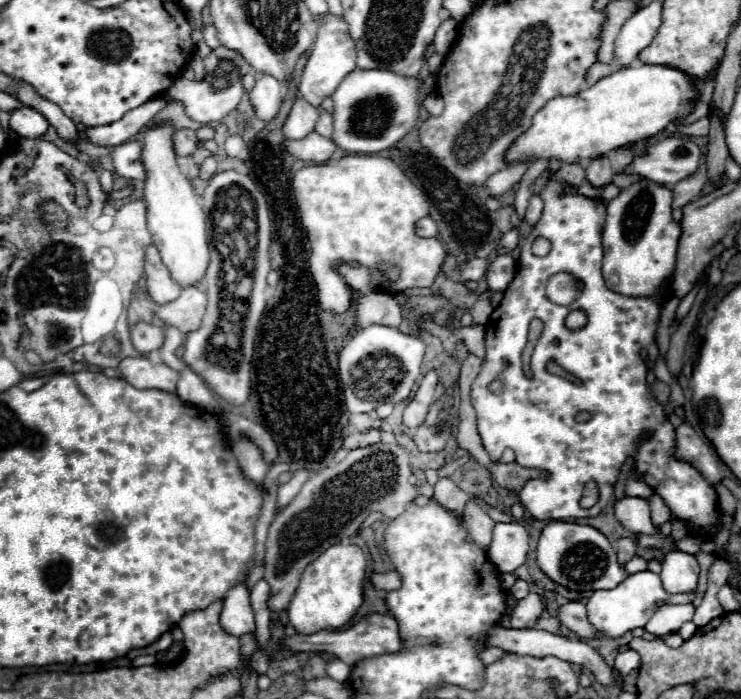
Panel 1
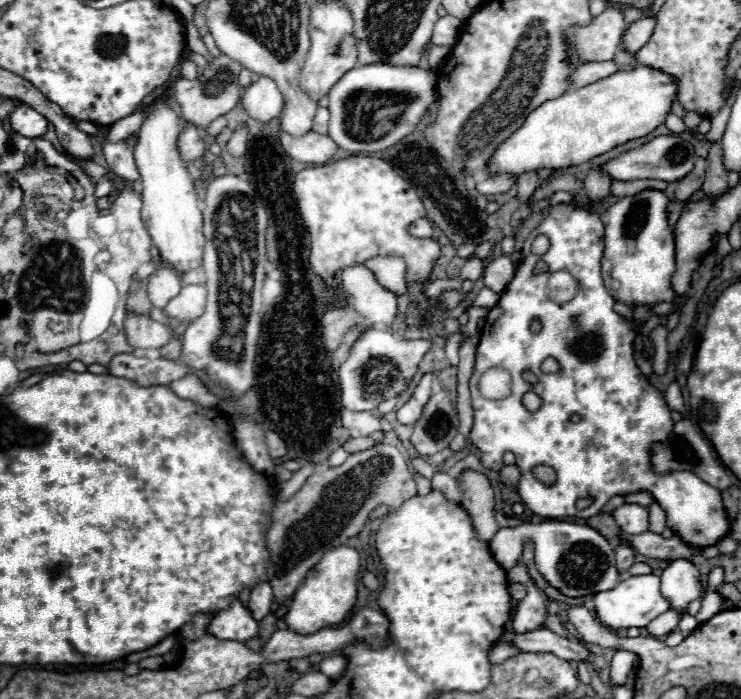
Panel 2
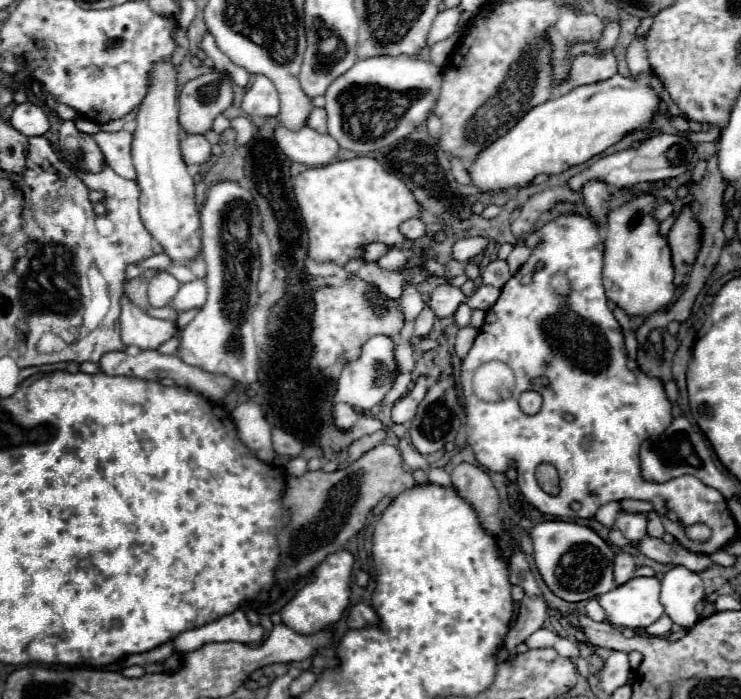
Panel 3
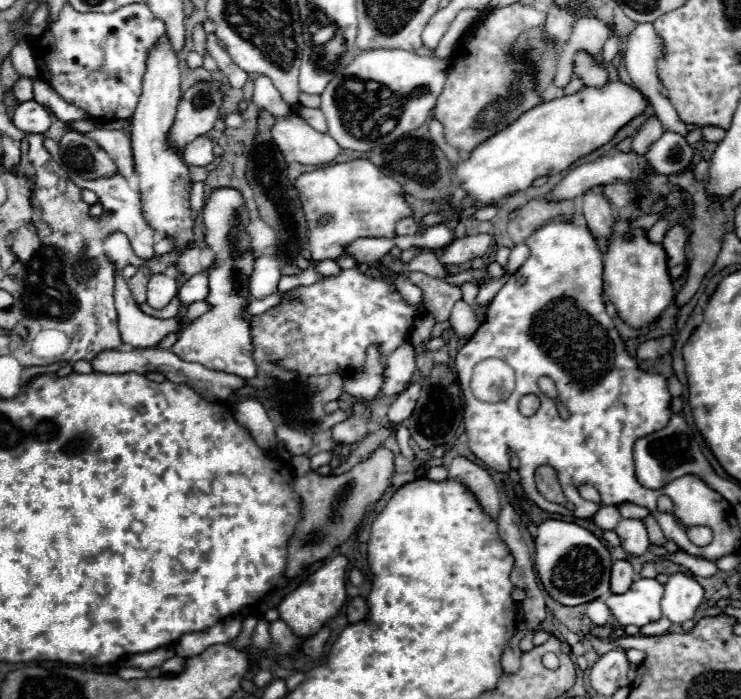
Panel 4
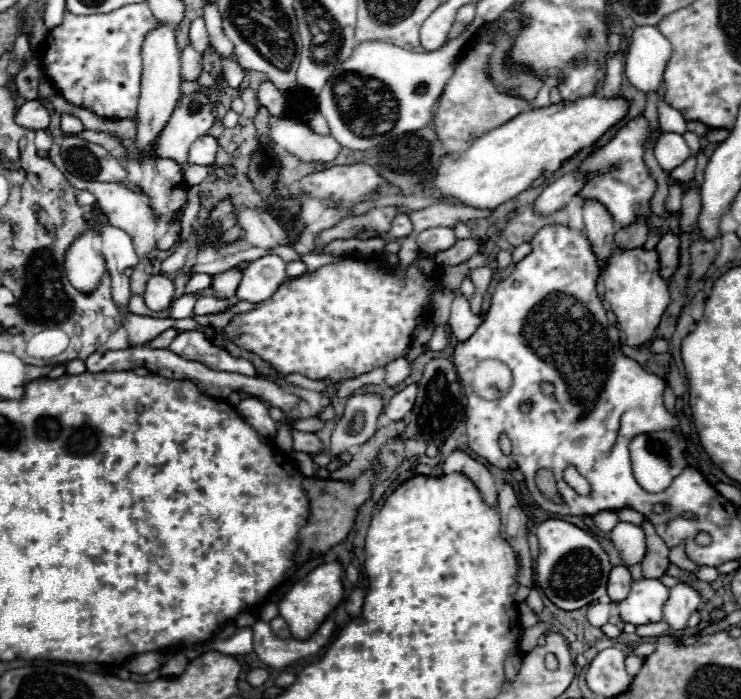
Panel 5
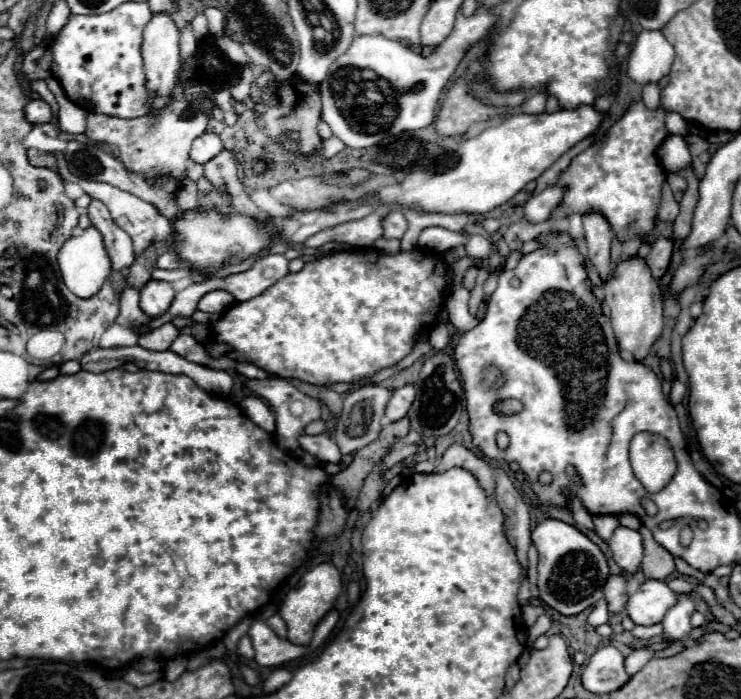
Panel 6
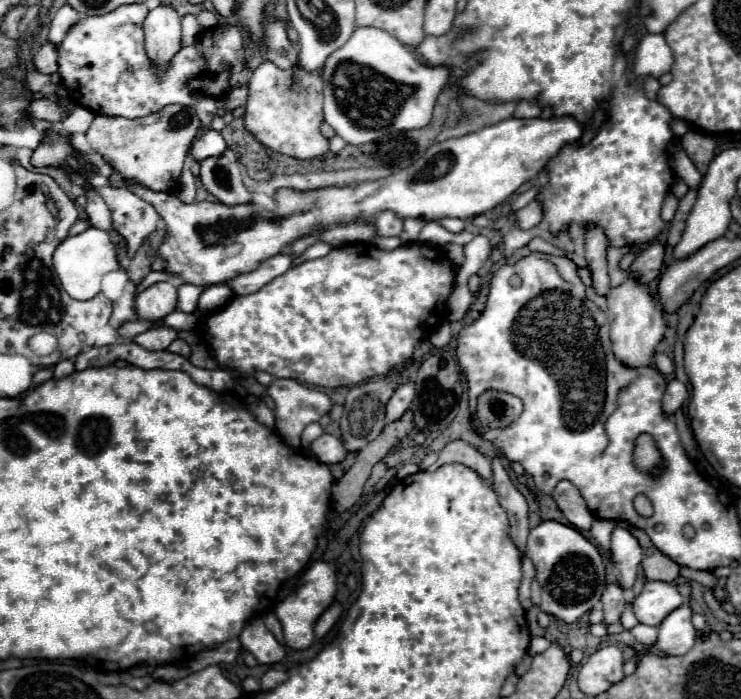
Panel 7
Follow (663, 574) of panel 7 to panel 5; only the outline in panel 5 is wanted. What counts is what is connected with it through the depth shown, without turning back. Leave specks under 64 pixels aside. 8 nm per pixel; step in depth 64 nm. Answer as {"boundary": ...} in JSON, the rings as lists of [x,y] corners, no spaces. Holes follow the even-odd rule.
{"boundary":[[[652,522],[642,524],[646,532],[646,542],[648,542],[648,554],[642,560],[642,574],[644,578],[660,578],[668,566],[668,546],[666,542],[656,534],[656,528]]]}

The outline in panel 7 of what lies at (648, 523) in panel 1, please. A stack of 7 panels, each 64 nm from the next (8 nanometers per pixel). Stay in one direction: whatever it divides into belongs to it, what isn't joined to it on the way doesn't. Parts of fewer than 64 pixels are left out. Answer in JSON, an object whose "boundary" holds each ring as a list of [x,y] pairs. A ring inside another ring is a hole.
{"boundary":[[[616,526],[612,532],[610,552],[612,552],[612,562],[614,562],[616,570],[620,572],[620,580],[618,580],[620,586],[630,588],[636,582],[638,564],[642,560],[642,550],[640,550],[636,536],[630,534],[628,530]]]}

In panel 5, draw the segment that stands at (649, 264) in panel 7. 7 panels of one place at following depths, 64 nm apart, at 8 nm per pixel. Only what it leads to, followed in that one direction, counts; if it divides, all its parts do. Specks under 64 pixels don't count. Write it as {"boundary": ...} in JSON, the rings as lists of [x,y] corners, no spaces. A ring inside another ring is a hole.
{"boundary":[[[666,232],[658,246],[656,246],[658,254],[660,254],[660,274],[670,280],[672,274],[678,270],[680,266],[680,238],[674,232]]]}

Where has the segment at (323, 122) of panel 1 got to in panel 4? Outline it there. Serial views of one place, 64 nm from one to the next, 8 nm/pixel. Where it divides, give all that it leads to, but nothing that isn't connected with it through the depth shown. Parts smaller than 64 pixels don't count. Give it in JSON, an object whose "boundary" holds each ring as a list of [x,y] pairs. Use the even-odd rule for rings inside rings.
{"boundary":[[[300,108],[300,116],[318,132],[326,132],[326,118],[318,108]]]}

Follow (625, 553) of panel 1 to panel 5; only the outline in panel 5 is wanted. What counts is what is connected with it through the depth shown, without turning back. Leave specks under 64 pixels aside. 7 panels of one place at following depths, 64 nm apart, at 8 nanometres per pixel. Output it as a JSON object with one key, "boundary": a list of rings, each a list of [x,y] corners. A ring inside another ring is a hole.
{"boundary":[[[620,564],[620,566],[612,568],[610,580],[608,580],[608,596],[612,598],[612,602],[624,600],[630,592],[630,586],[632,586],[632,576],[630,576],[628,566]]]}

